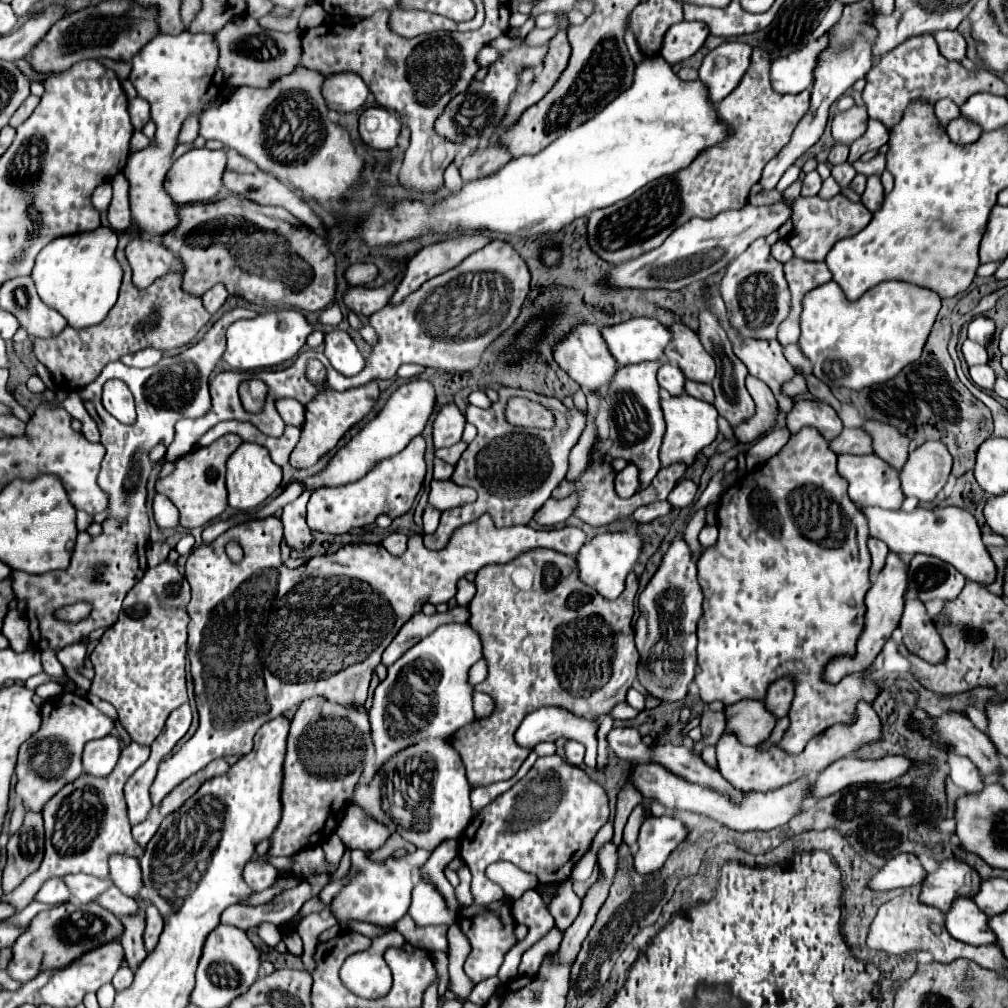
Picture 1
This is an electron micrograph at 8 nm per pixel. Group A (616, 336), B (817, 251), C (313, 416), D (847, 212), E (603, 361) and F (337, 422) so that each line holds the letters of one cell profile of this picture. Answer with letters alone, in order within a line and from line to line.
A
B D
C F
E

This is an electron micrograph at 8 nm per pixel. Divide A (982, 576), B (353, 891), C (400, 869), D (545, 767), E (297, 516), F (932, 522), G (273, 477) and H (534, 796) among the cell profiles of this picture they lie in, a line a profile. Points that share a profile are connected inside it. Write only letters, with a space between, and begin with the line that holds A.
A F
B C
D H
E
G

